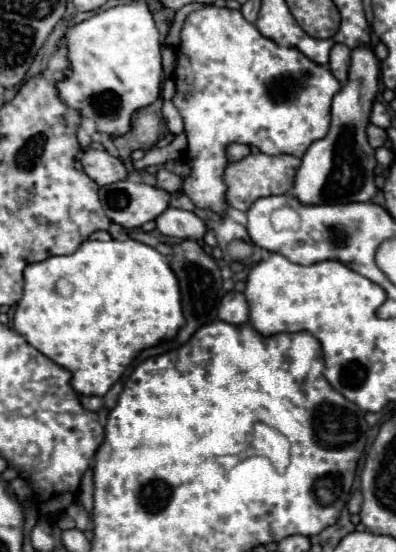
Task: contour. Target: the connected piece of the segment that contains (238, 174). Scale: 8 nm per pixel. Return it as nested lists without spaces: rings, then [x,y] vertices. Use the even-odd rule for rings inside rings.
[[[260,152],[250,154],[248,158],[244,158],[240,162],[228,164],[226,172],[224,172],[224,182],[228,186],[228,192],[226,192],[228,204],[238,210],[248,210],[252,206],[252,202],[262,196],[290,192],[298,166],[300,166],[300,158],[296,158],[296,156],[290,156],[290,154],[268,156],[268,154],[260,154]],[[284,180],[286,180],[286,184],[284,184]]]

